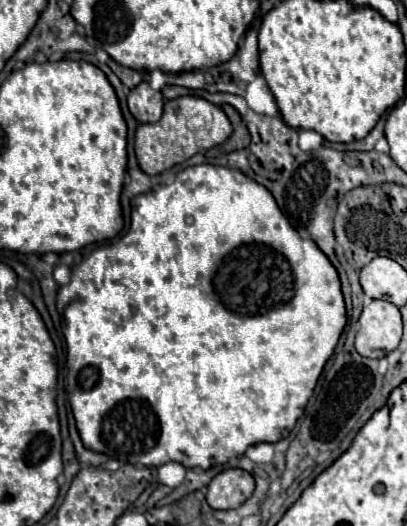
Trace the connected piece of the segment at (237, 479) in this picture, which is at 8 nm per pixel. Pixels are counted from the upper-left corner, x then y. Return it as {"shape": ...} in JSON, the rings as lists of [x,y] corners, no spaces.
{"shape":[[[243,469],[221,471],[207,487],[207,503],[213,509],[237,509],[255,491],[251,473]]]}

